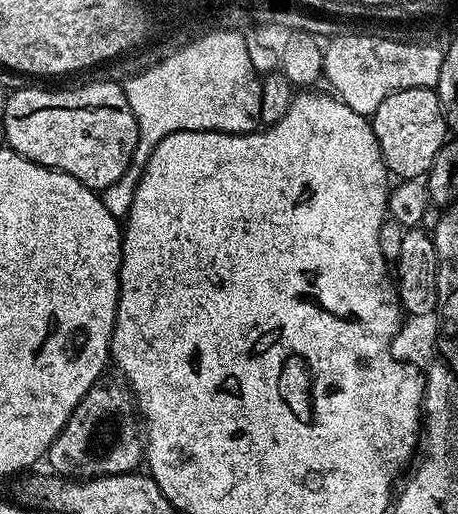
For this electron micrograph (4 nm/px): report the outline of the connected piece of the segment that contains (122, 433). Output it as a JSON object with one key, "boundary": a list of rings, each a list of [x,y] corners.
{"boundary":[[[100,380],[85,392],[81,404],[69,416],[65,428],[45,455],[56,475],[76,480],[130,474],[140,469],[145,458],[145,438],[133,395],[126,385]]]}

